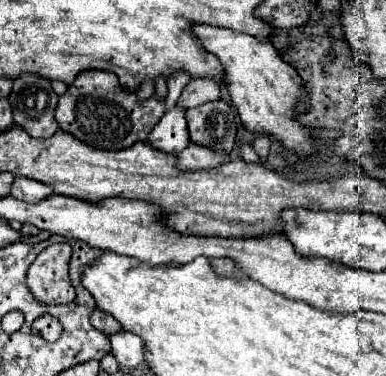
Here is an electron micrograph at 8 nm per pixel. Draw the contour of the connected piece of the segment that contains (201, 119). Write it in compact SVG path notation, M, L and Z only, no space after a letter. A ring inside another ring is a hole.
M223 99L187 109L185 117L191 143L209 147L213 151L231 153L235 145L237 125L231 107Z

